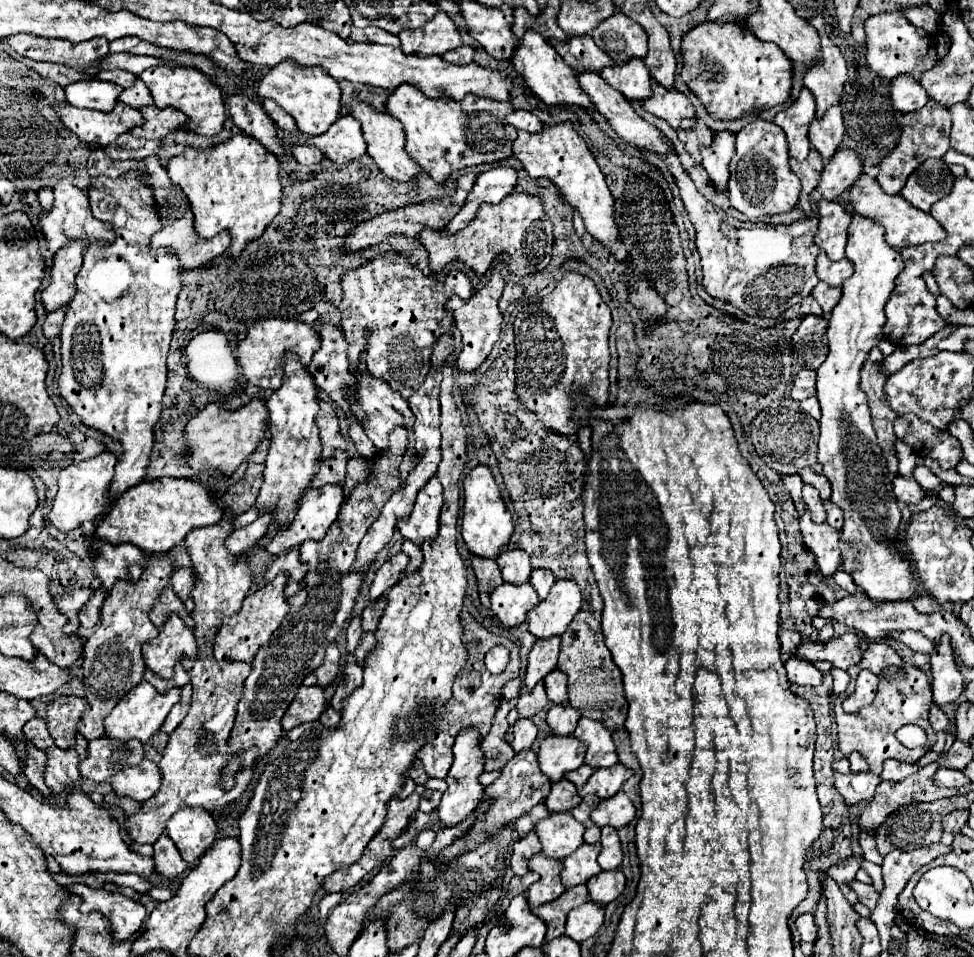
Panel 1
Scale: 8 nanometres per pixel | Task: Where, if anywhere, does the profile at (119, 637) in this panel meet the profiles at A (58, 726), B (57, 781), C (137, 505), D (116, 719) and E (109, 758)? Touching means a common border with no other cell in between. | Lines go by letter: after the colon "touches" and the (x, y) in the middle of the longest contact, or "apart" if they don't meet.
A: touches (83, 713)
B: touches (83, 736)
C: touches (158, 553)
D: touches (116, 704)
E: touches (96, 738)

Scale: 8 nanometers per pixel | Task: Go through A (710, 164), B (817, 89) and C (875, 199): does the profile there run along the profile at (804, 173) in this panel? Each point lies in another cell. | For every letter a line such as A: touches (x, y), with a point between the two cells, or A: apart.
A: apart
B: apart
C: apart

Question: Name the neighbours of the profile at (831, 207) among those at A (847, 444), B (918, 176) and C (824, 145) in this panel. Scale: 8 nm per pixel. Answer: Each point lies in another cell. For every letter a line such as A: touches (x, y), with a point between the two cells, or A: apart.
A: touches (848, 227)
B: apart
C: apart

